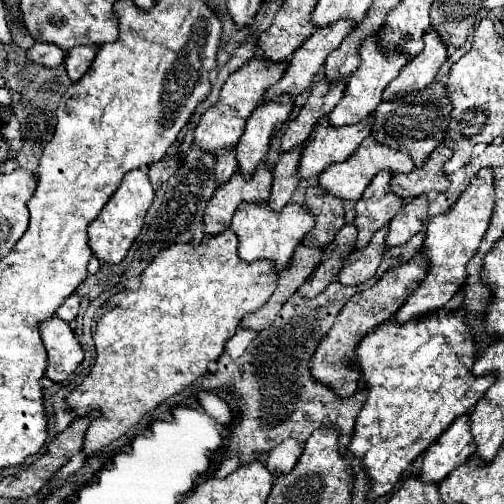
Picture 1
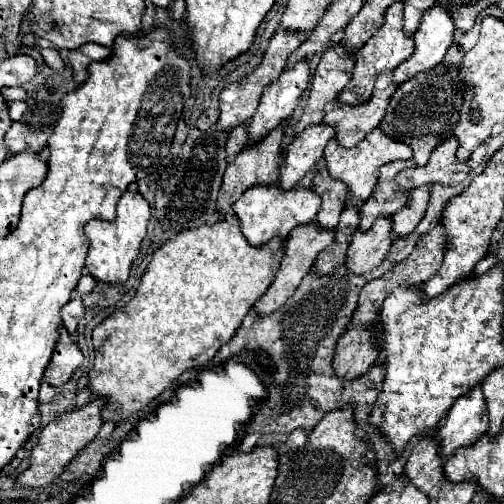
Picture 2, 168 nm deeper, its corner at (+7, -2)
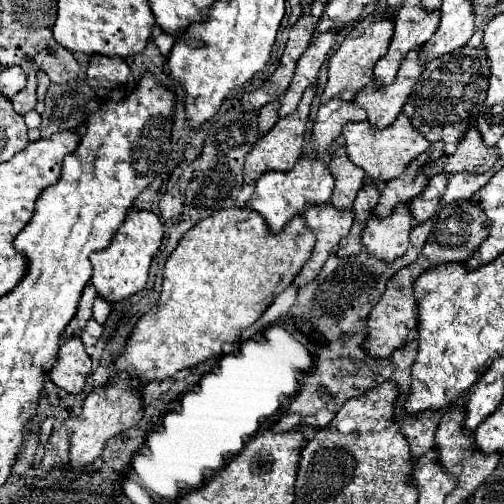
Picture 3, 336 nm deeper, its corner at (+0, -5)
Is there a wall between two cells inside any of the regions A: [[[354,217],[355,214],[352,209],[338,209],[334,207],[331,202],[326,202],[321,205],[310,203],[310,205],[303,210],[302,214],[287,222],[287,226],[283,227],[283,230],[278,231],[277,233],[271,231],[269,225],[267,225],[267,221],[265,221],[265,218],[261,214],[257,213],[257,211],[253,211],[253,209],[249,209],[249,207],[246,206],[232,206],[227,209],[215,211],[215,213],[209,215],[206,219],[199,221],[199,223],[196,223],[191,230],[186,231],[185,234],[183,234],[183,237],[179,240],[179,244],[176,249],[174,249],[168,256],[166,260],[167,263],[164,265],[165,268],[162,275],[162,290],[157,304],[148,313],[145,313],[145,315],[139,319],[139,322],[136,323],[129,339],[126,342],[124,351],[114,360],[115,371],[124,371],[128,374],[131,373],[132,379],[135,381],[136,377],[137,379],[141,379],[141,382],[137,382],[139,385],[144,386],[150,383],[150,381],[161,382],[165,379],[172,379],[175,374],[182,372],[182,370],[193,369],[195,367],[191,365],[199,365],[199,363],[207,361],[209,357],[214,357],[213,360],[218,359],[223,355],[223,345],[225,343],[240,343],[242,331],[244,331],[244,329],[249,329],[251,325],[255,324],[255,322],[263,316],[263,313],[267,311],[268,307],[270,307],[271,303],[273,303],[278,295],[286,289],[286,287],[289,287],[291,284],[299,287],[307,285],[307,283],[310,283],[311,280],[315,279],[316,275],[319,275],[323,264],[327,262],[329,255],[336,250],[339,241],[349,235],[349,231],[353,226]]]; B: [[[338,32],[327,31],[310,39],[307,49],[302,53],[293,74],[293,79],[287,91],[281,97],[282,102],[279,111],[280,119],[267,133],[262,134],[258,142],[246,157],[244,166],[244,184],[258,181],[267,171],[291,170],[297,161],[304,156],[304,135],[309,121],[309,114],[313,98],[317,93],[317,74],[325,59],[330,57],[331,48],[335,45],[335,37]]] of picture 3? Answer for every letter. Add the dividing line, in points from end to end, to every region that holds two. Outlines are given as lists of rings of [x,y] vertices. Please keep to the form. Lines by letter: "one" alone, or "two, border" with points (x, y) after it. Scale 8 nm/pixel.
A: two, border (302, 214), (306, 224), (315, 236), (315, 241), (307, 260), (294, 278), (294, 283)
B: two, border (314, 84), (311, 84), (302, 93), (293, 110), (280, 117)

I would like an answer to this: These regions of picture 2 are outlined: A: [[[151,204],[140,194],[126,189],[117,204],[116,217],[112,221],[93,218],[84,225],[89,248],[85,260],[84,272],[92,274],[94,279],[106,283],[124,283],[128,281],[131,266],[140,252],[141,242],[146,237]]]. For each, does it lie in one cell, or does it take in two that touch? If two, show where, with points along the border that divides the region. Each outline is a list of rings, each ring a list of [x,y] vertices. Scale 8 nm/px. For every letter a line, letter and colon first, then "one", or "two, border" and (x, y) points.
A: one

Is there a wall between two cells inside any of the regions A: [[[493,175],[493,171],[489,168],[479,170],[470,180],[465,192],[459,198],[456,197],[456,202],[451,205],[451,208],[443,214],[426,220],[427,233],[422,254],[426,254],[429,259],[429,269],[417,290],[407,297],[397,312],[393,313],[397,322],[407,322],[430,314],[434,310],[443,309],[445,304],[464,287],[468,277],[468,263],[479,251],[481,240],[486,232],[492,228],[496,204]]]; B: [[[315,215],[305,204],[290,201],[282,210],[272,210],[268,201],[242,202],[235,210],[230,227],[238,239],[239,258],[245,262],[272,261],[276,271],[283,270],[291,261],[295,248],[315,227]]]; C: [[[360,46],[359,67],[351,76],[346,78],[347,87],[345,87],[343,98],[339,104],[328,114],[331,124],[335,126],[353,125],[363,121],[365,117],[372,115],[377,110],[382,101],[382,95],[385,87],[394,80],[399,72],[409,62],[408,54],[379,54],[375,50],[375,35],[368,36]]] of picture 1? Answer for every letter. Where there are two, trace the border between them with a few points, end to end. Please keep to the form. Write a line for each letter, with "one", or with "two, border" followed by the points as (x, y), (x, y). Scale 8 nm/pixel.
A: one
B: one
C: one

